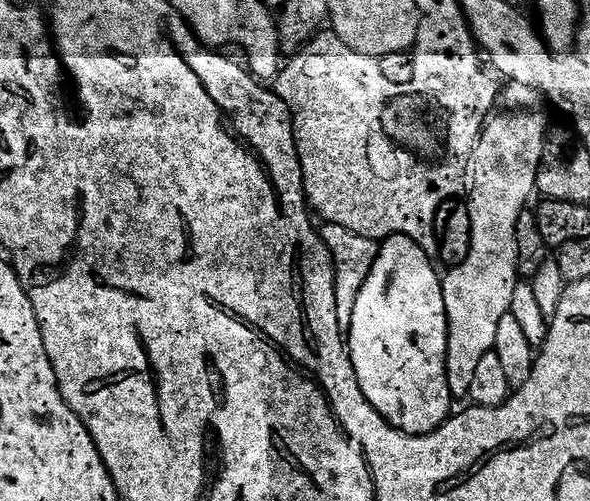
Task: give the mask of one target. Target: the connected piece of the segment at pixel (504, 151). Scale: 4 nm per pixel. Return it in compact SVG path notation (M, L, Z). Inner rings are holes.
M507 82L497 98L498 112L488 117L469 171L469 205L471 208L471 247L459 266L452 266L443 278L443 295L447 313L447 383L452 399L466 399L473 388L473 375L481 356L492 353L497 340L497 324L511 312L513 288L521 281L517 264L517 216L527 209L531 193L536 193L535 177L543 159L543 147L549 137L547 114L543 111L545 99L538 90L525 84Z

